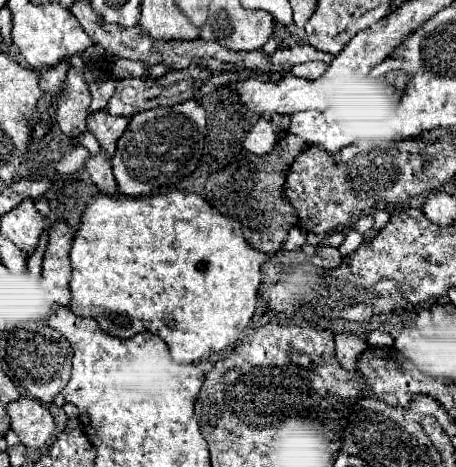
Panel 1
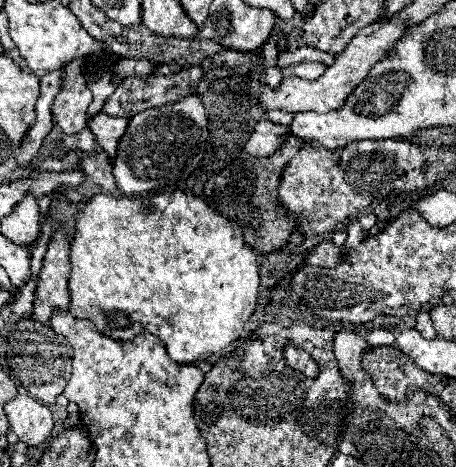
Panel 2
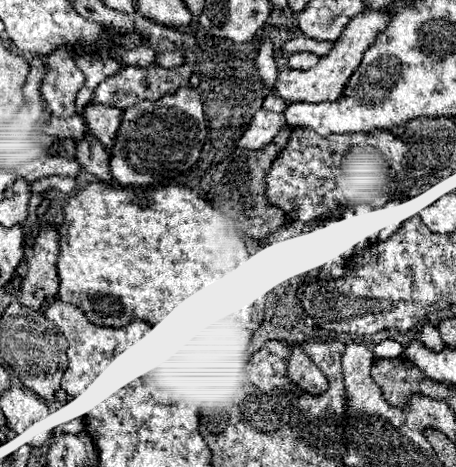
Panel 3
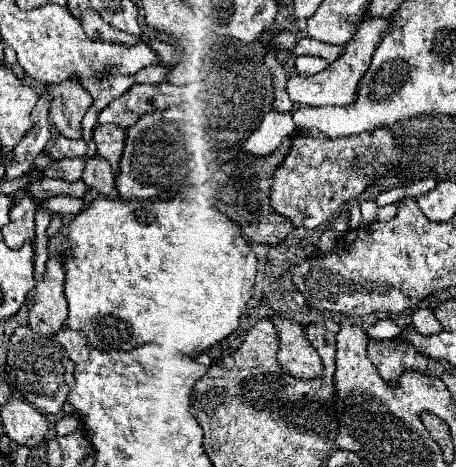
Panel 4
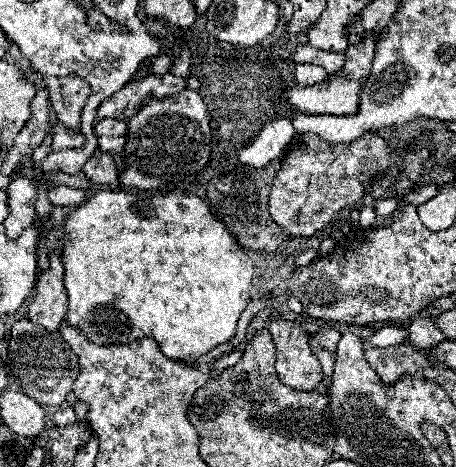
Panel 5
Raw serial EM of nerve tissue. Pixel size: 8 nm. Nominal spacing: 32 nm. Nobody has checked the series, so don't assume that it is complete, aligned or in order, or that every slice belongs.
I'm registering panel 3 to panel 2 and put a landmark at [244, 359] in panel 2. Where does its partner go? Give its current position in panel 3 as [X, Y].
[252, 372]

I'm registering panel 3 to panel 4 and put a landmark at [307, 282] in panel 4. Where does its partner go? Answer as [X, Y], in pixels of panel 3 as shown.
[315, 304]

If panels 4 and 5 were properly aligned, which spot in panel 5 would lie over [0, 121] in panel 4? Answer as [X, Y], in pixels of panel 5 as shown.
[0, 113]

